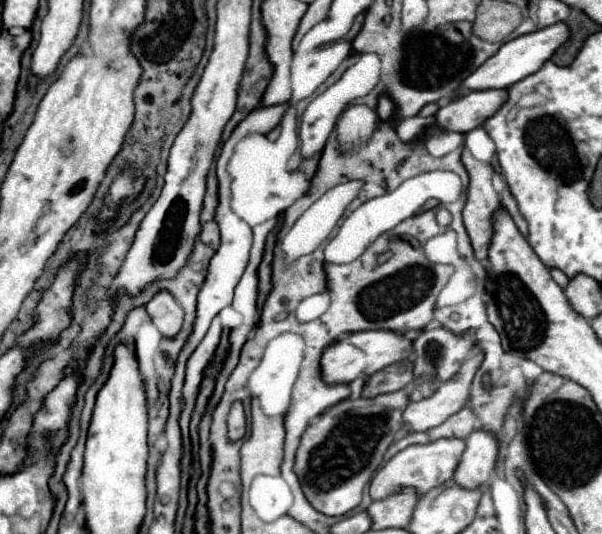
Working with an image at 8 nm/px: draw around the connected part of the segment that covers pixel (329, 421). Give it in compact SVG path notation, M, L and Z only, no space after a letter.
M394 391L390 395L380 395L378 399L346 399L308 425L296 451L294 473L302 485L304 497L318 513L340 517L362 501L366 483L376 473L386 449L400 431L398 419L408 403L408 391Z

